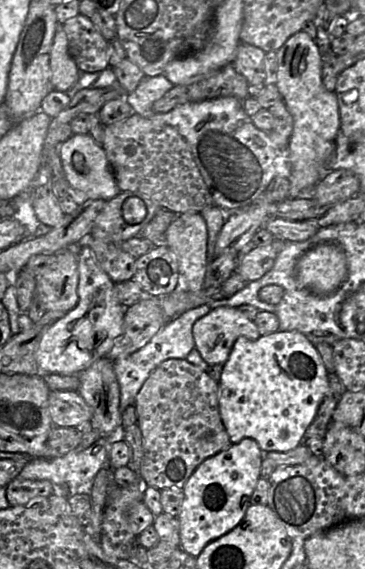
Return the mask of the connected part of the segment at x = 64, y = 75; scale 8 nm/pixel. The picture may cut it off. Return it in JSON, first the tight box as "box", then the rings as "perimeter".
{"box":[50,27,79,91],"perimeter":[[[59,27],[56,30],[50,51],[50,85],[52,90],[69,91],[78,81],[79,73],[68,51],[66,34]]]}

